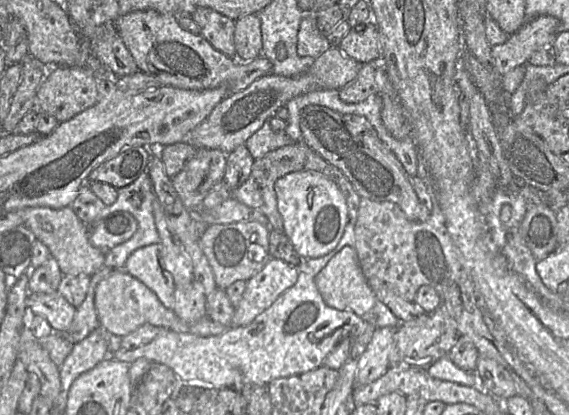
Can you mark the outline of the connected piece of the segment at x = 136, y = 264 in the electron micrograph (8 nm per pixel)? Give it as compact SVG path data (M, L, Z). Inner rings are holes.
M161 242L132 252L124 269L153 291L166 308L173 309L175 284L171 273L165 267Z

